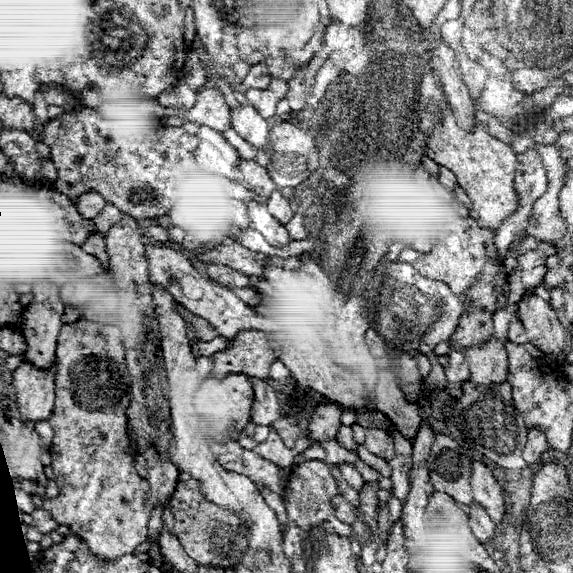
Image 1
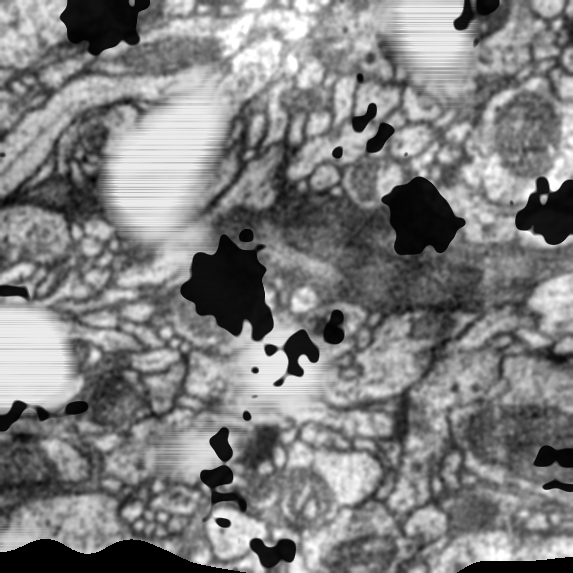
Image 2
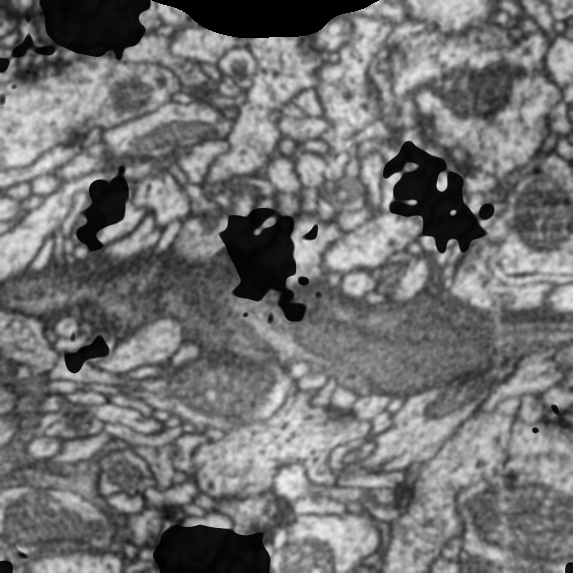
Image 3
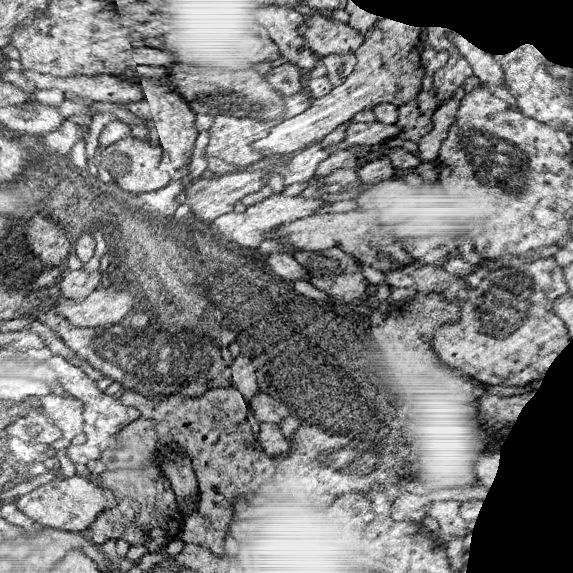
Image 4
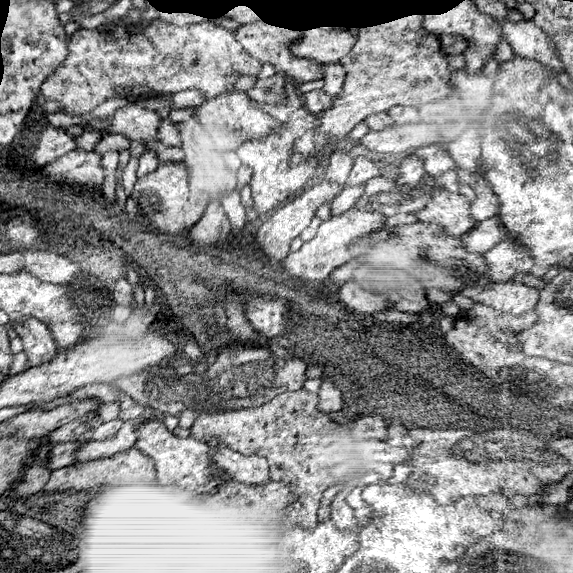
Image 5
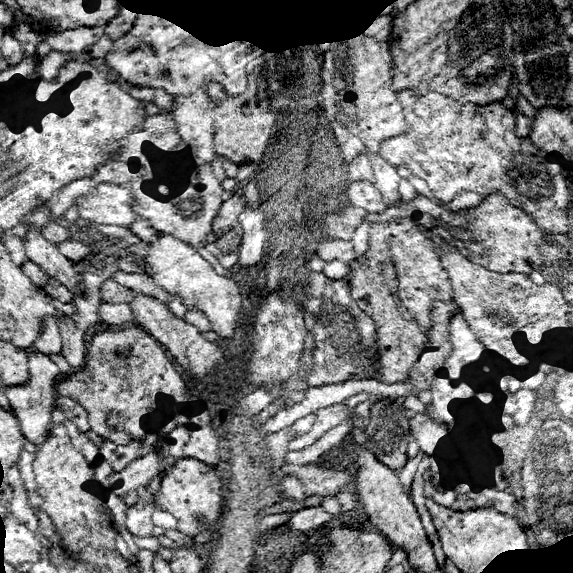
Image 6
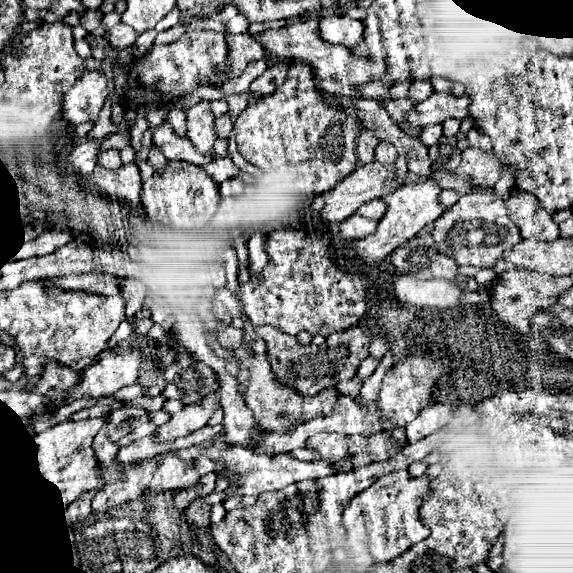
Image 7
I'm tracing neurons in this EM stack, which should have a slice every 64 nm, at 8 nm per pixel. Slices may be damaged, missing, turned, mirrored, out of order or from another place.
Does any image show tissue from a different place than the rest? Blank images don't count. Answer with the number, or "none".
none

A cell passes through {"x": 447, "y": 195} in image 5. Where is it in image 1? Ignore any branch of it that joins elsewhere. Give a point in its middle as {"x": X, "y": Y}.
{"x": 215, "y": 155}

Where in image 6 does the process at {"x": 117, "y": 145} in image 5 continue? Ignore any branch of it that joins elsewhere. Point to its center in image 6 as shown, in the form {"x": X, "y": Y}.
{"x": 152, "y": 543}

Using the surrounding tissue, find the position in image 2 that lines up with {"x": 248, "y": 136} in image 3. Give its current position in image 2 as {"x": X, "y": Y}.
{"x": 256, "y": 50}

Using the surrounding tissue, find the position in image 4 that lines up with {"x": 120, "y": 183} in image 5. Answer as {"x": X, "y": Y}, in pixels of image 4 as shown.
{"x": 90, "y": 141}

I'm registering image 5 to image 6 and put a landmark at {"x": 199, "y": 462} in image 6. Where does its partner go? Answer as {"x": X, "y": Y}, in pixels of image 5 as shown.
{"x": 202, "y": 213}

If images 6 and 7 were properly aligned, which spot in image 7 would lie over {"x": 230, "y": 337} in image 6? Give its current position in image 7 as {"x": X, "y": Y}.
{"x": 324, "y": 256}

